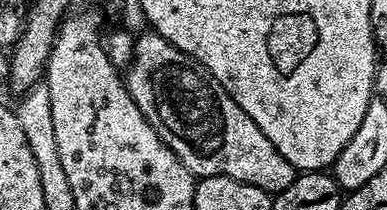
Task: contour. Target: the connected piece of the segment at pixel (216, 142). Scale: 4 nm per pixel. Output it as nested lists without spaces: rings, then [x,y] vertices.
[[[144,31],[135,37],[135,50],[132,53],[132,61],[125,69],[125,84],[133,103],[145,115],[145,119],[157,131],[157,135],[177,155],[181,163],[190,173],[200,177],[228,177],[237,179],[241,183],[249,183],[253,187],[261,187],[269,194],[285,191],[295,182],[297,170],[294,165],[269,143],[269,139],[245,115],[245,111],[240,105],[228,95],[225,87],[217,83],[217,79],[208,69],[185,55],[173,43],[165,40],[160,33],[154,31]]]

